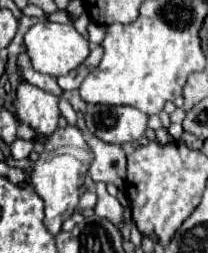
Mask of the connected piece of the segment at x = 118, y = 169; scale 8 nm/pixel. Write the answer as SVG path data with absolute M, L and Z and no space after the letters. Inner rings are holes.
M98 137L88 139L90 149L94 151L94 161L90 165L90 177L92 181L104 181L104 183L114 183L118 189L124 187L126 179L126 155L120 145L110 145L104 143Z

